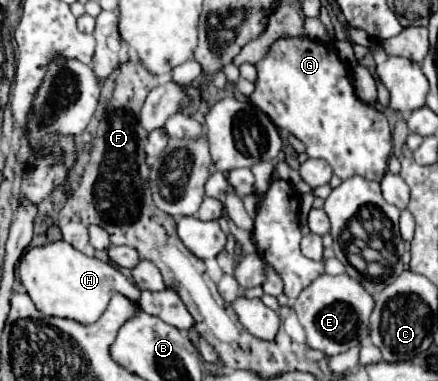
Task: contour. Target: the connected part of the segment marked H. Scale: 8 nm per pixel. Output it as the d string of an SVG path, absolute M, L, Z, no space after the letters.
M66 241L30 247L18 263L18 275L38 311L44 315L74 319L84 325L94 323L104 313L112 293L122 293L134 303L140 299L140 289L114 265L104 263L96 257L88 257Z

